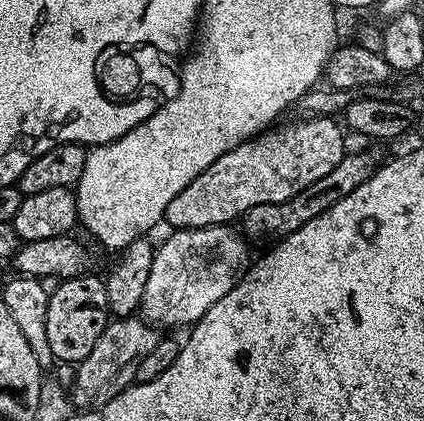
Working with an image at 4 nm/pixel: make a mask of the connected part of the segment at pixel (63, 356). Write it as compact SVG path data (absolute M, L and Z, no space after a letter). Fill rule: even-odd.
M67 276L55 293L50 295L46 316L48 347L52 347L52 355L59 362L77 363L84 360L92 347L96 347L96 339L100 339L108 324L105 280L101 276L82 276Z

